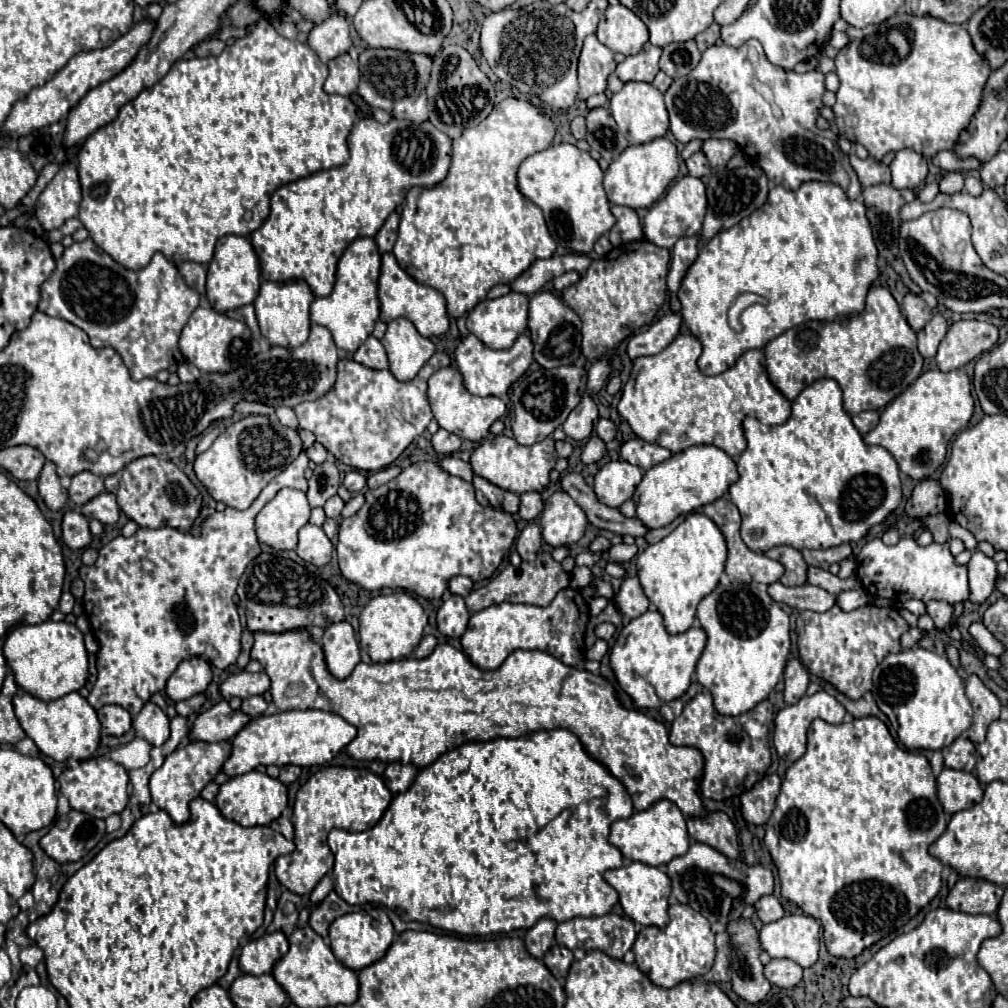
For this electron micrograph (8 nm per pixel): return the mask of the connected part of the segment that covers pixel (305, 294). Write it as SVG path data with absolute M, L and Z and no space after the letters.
M263 281L257 299L253 301L255 313L257 313L257 323L261 329L261 335L271 343L279 347L299 347L307 341L309 337L309 305L315 299L307 283L303 281L287 281L287 283L273 283L273 281Z

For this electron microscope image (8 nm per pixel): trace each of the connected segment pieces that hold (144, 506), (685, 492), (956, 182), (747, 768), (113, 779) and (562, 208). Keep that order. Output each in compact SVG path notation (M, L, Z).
M147 455L123 467L117 503L129 519L139 523L139 527L169 525L177 531L185 531L199 515L201 493L177 465L173 465L171 461L163 461L155 455Z
M695 445L681 453L671 455L667 461L651 467L641 483L635 489L635 509L637 517L649 529L659 529L671 523L675 517L689 513L697 507L713 503L727 487L737 479L737 465L735 461L715 445Z
M947 173L939 183L941 193L959 193L963 191L963 175L961 173Z
M709 691L695 695L685 707L683 713L671 723L669 741L673 745L697 747L703 755L703 777L699 791L703 797L713 801L725 801L739 797L749 791L759 779L763 779L767 767L771 765L769 735L773 731L773 705L765 699L753 711L725 717L719 715L713 707Z
M93 757L93 759L81 761L79 767L65 769L57 781L59 781L59 793L67 797L71 809L83 811L91 817L107 819L113 813L121 813L127 805L127 785L129 785L127 769L111 759Z
M571 143L551 145L527 157L517 171L519 193L533 201L545 215L551 237L573 253L591 253L593 243L605 235L613 225L611 205L603 191L603 171L599 163Z

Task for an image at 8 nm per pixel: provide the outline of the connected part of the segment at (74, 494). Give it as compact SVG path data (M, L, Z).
M81 471L77 473L73 479L71 479L71 485L69 485L69 499L81 507L83 503L91 501L95 495L103 493L105 491L105 485L103 485L103 477L99 475L93 475L91 471Z

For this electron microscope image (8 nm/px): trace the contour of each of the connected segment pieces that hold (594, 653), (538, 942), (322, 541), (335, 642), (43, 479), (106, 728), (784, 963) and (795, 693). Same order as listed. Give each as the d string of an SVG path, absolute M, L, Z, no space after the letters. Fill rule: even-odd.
M597 639L595 645L591 649L587 649L587 659L593 659L593 661L601 661L601 657L607 653L607 643L603 639Z
M539 919L539 921L525 933L527 951L529 951L535 959L541 959L541 957L545 955L545 951L553 945L555 929L557 929L557 923L555 923L553 919Z
M307 523L299 529L299 543L297 543L295 551L303 561L321 567L321 565L329 563L333 545L321 527Z
M339 621L329 625L325 629L321 645L329 671L337 679L345 679L347 675L351 675L353 667L359 663L359 643L355 639L351 623Z
M51 461L45 463L45 467L39 475L39 495L51 511L63 509L63 505L67 501L67 489L61 487L59 477L55 473L55 465Z
M103 705L97 715L101 721L102 732L107 735L121 737L131 729L131 715L119 705Z
M769 959L765 963L763 975L771 981L771 985L777 985L781 989L791 989L801 981L803 969L791 959Z
M789 659L783 677L785 677L785 689L783 689L785 703L787 705L797 703L805 695L807 685L809 685L809 673L807 673L807 669L801 665L799 659Z

